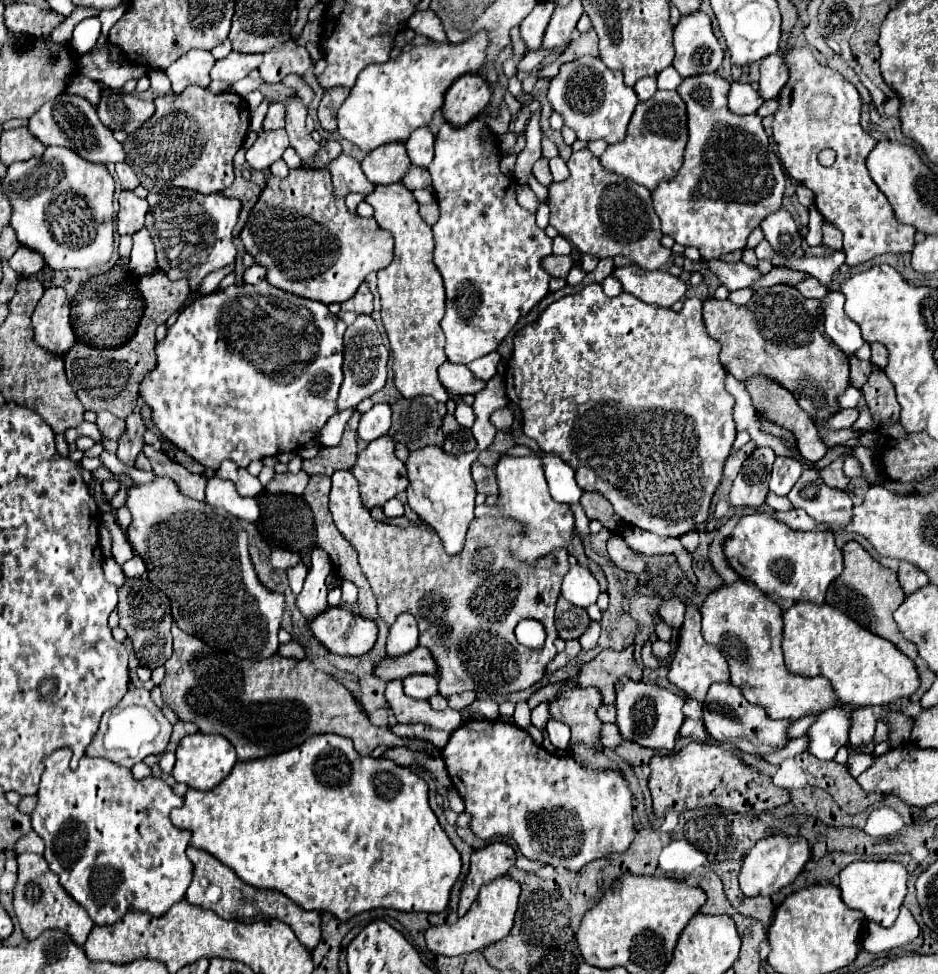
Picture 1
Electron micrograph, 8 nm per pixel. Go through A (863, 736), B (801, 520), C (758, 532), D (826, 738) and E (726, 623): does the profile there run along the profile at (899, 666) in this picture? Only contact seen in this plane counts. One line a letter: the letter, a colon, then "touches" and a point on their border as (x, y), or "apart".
A: touches (863, 706)
B: apart
C: touches (809, 602)
D: touches (847, 704)
E: touches (799, 674)

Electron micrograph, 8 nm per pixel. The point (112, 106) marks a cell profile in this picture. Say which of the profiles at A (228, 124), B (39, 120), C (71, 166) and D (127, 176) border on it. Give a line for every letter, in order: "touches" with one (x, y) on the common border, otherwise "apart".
A: touches (147, 120)
B: touches (101, 120)
C: apart
D: apart

